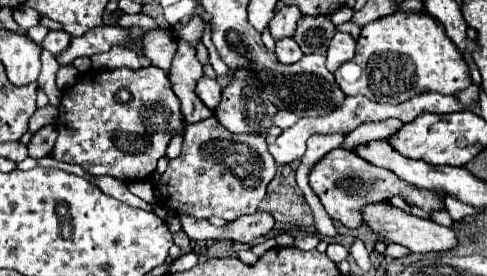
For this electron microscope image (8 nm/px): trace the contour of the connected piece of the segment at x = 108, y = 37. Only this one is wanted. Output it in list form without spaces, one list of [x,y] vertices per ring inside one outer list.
[[[99,26],[99,28],[91,28],[89,32],[85,32],[79,38],[71,38],[71,44],[67,50],[63,50],[61,54],[55,56],[55,60],[61,66],[71,64],[75,58],[81,56],[93,56],[99,52],[107,52],[107,48],[111,48],[111,44],[123,44],[129,46],[133,40],[129,36],[129,32],[125,28],[119,26]]]

